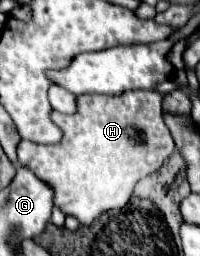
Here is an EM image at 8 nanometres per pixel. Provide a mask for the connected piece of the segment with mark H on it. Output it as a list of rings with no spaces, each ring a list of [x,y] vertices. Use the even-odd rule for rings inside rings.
[[[126,92],[126,96],[82,94],[76,114],[52,112],[52,120],[62,128],[64,138],[54,146],[22,140],[18,144],[18,160],[54,188],[54,204],[64,214],[76,216],[80,224],[92,224],[102,212],[124,208],[132,198],[136,182],[156,172],[174,152],[174,140],[162,120],[162,100],[164,94],[160,92]]]

